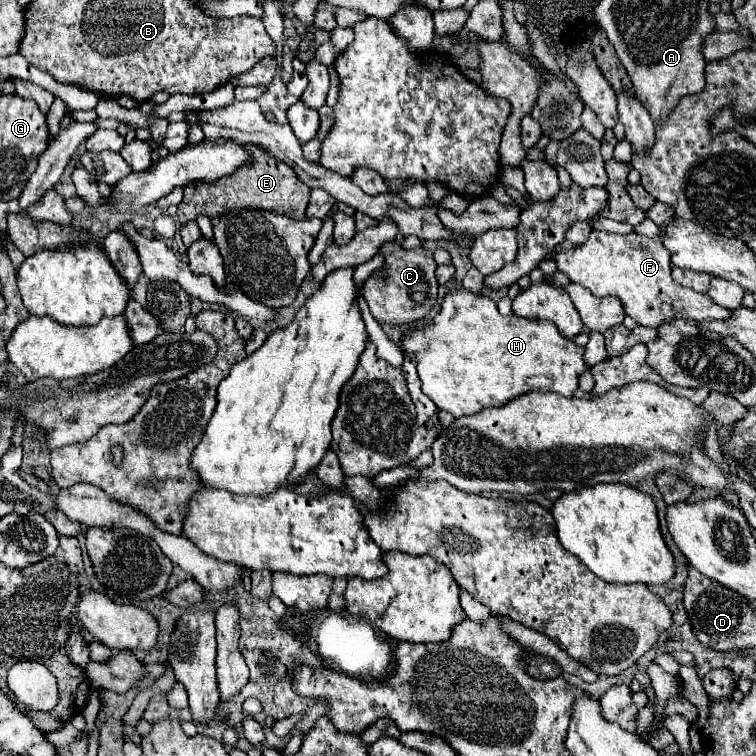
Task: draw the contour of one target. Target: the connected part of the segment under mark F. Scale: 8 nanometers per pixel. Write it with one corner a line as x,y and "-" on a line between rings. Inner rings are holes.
593,230
587,244
559,252
555,256
559,272
567,274
571,282
585,286
595,296
615,296
623,302
625,314
647,328
659,328
675,318
683,320
731,320
731,310
717,306
705,294
683,288
671,278
671,254
659,242
639,234
607,234

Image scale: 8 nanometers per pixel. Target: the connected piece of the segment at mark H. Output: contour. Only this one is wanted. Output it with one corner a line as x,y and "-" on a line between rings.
453,288
447,292
435,320
421,328
405,330
401,336
401,350
405,356
417,358
421,390
435,402
439,410
447,410
455,418
477,414
483,408
505,406
509,400
529,390
551,390
561,396
573,396
579,374
587,370
583,362
585,348
577,346
571,338
565,338
555,324
531,322
517,318
515,314
501,316
497,304
491,298
473,294
465,288

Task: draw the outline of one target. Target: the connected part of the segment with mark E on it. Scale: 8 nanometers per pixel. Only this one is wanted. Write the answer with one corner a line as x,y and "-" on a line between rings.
247,144
245,152
251,154
249,164
239,166
233,174
223,176
215,182
191,182
185,186
185,198
177,206
177,216
181,224
187,220
195,220
197,214
219,216
231,208
267,208
273,212
283,212
287,216
295,216
299,220
305,218
305,208
309,204
311,188
307,188
289,164
273,158
265,148

